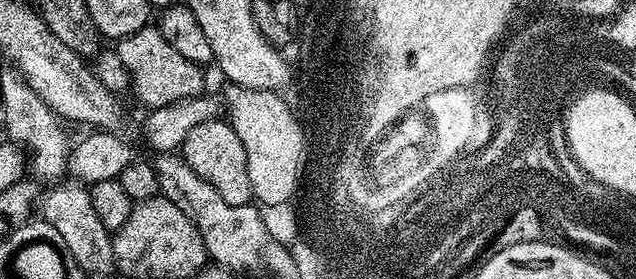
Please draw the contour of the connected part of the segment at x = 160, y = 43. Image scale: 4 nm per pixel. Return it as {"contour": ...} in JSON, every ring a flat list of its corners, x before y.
{"contour":[[148,25,128,39,118,40,117,50,125,69,131,75,130,90,144,103,147,109,173,105,183,99,192,99,204,89,204,68,198,63,189,61,189,57,181,57,165,37,161,37,158,26]]}

